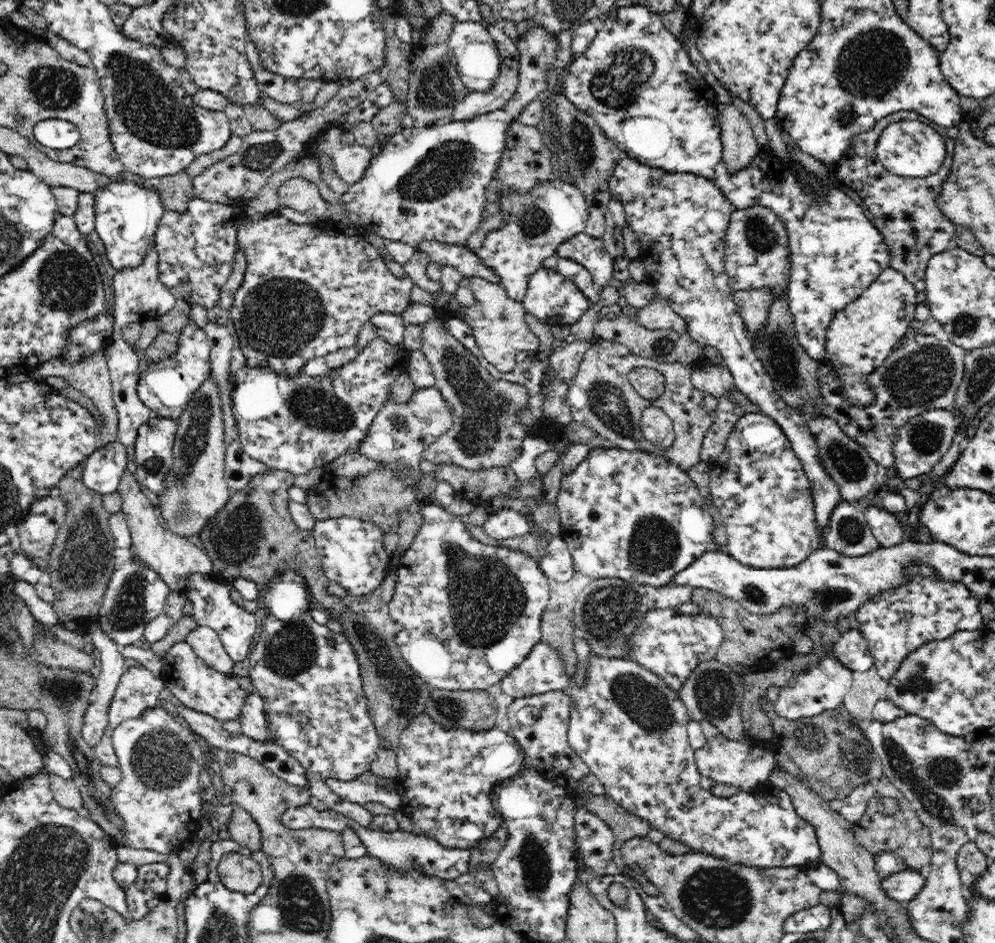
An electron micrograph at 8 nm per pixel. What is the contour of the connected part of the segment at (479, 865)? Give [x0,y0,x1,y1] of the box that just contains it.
[468,837,503,898]

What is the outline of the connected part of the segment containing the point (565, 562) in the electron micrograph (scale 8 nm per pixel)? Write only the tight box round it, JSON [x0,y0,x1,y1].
[538,536,575,582]

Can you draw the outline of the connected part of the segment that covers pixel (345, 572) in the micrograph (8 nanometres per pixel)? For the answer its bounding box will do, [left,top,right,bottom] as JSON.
[310,515,392,596]

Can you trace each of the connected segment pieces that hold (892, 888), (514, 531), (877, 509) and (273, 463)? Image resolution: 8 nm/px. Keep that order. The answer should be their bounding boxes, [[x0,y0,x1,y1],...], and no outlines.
[[882,868,925,903],[482,507,531,541],[862,502,906,548],[230,337,410,476]]

